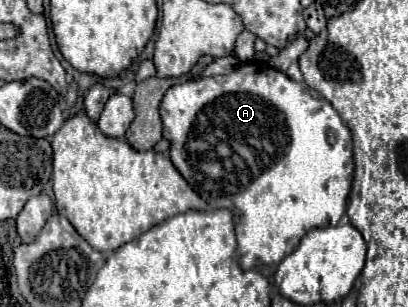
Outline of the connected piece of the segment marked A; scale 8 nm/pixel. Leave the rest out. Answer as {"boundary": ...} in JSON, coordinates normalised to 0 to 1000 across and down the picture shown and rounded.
{"boundary":[[[603,202],[588,208],[578,228],[569,228],[554,248],[515,248],[515,254],[485,254],[485,261],[461,261],[446,274],[426,274],[412,287],[412,300],[397,319],[392,339],[392,378],[397,378],[397,443],[417,463],[417,521],[426,547],[446,567],[446,580],[471,606],[471,619],[510,658],[520,678],[559,678],[574,704],[574,736],[578,736],[578,775],[583,775],[583,814],[578,814],[578,847],[593,879],[623,879],[637,866],[662,866],[681,860],[730,788],[740,769],[770,743],[789,736],[824,736],[838,697],[848,691],[848,645],[858,632],[858,599],[863,599],[863,567],[868,567],[868,502],[863,502],[863,436],[858,417],[838,397],[828,365],[814,352],[814,339],[794,319],[770,319],[765,300],[750,287],[750,274],[721,267],[706,254],[696,235],[672,228],[652,208],[632,202]]]}

